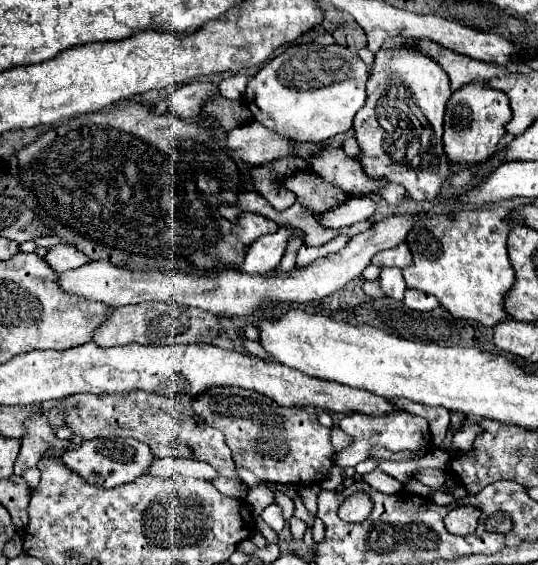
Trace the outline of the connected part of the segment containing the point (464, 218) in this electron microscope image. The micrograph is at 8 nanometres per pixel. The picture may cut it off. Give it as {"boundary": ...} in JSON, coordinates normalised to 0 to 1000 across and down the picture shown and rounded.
{"boundary":[[[907,365],[907,368],[885,368],[885,372],[851,372],[833,386],[833,379],[818,382],[781,382],[773,400],[758,411],[755,432],[762,435],[770,450],[766,471],[751,474],[751,496],[758,510],[807,520],[818,538],[840,552],[848,563],[862,566],[885,566],[900,577],[922,577],[941,563],[937,542],[933,542],[933,524],[944,517],[944,510],[955,503],[955,478],[944,464],[941,450],[941,418],[944,418],[944,368],[933,365]]]}

